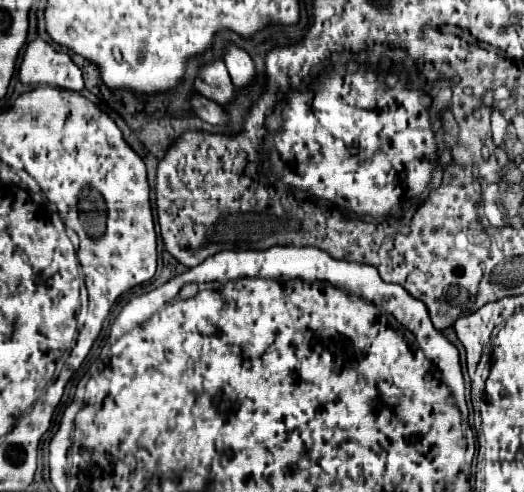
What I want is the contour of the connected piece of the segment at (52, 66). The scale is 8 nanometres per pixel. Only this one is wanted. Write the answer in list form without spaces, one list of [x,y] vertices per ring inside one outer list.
[[[41,36],[27,44],[23,62],[19,66],[19,80],[23,84],[55,84],[57,88],[65,90],[83,88],[79,66]]]

